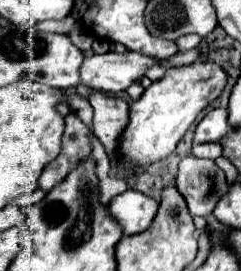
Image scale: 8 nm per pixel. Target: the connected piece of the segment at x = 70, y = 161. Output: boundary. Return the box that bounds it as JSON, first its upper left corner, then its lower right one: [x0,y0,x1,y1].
[39,113,93,193]

